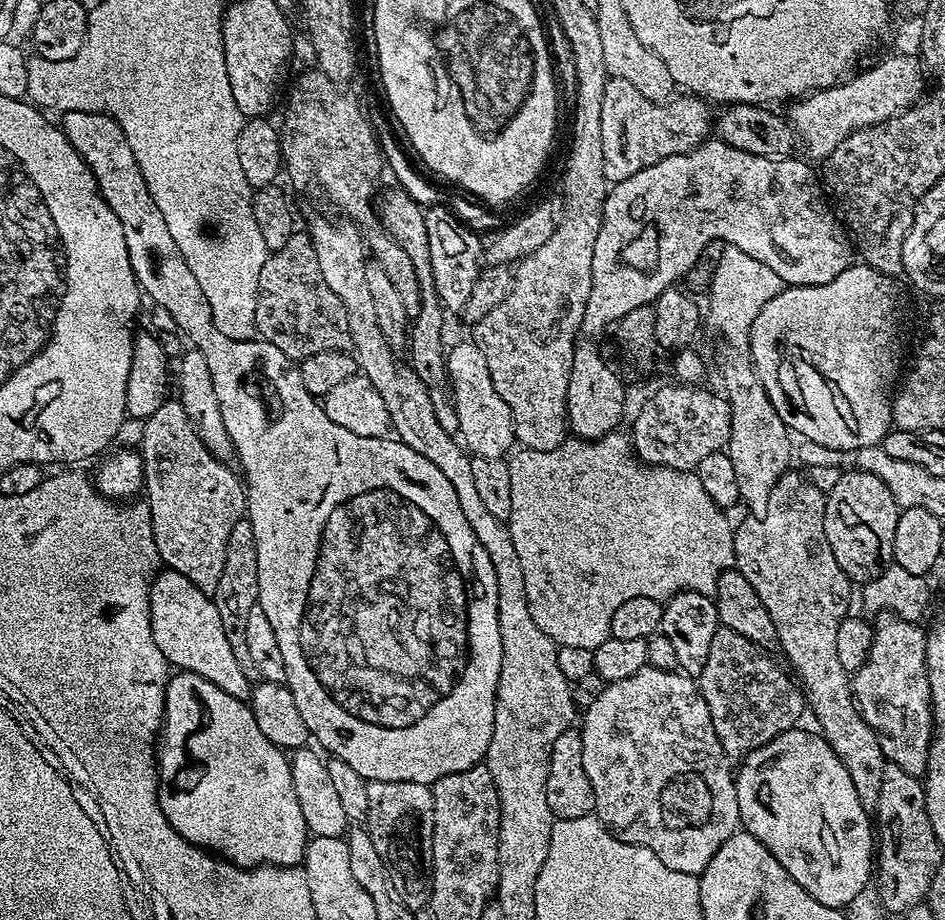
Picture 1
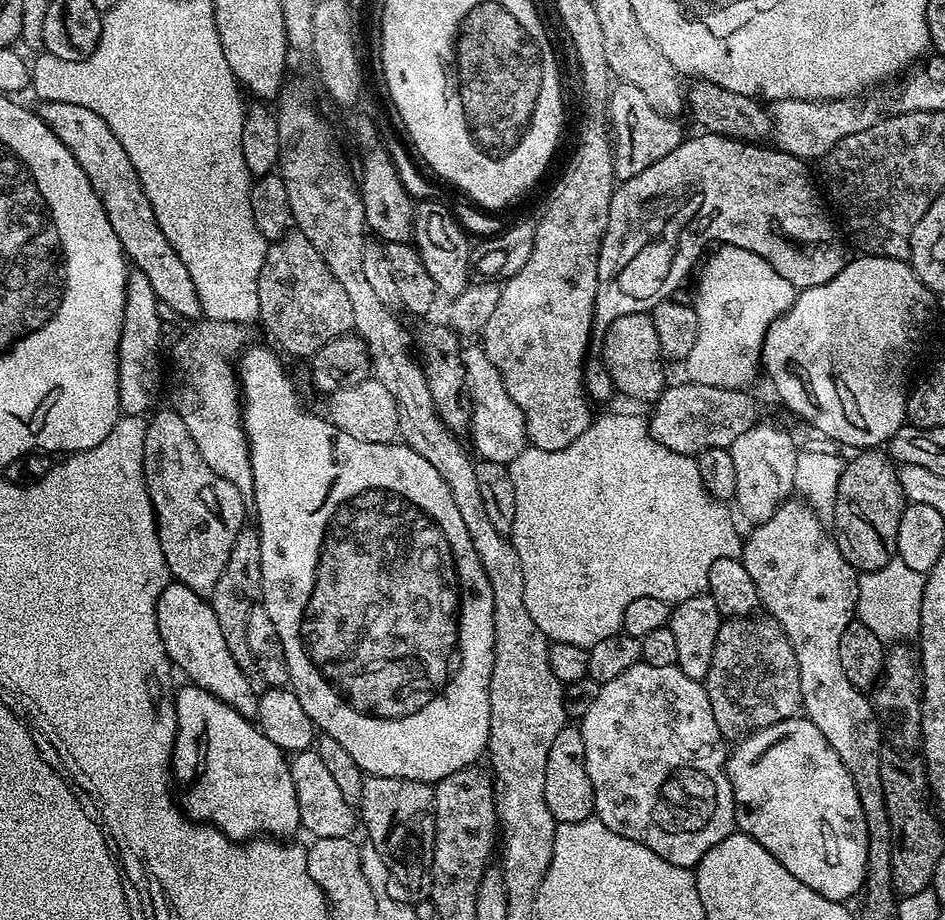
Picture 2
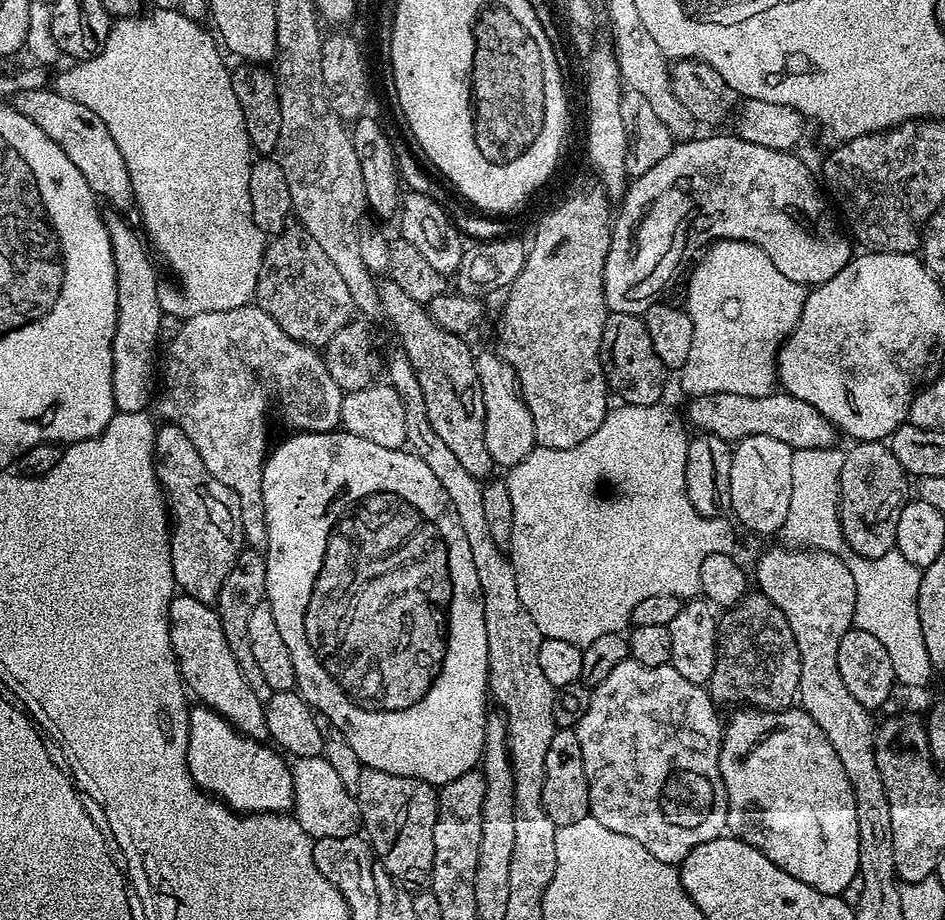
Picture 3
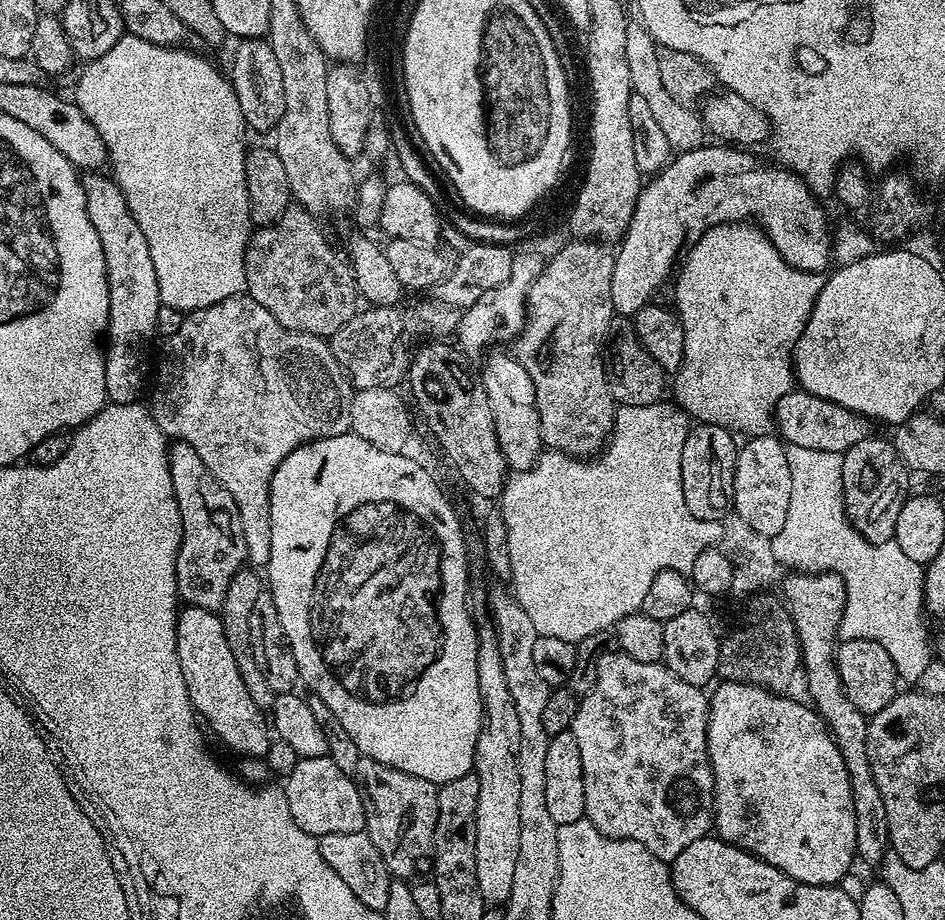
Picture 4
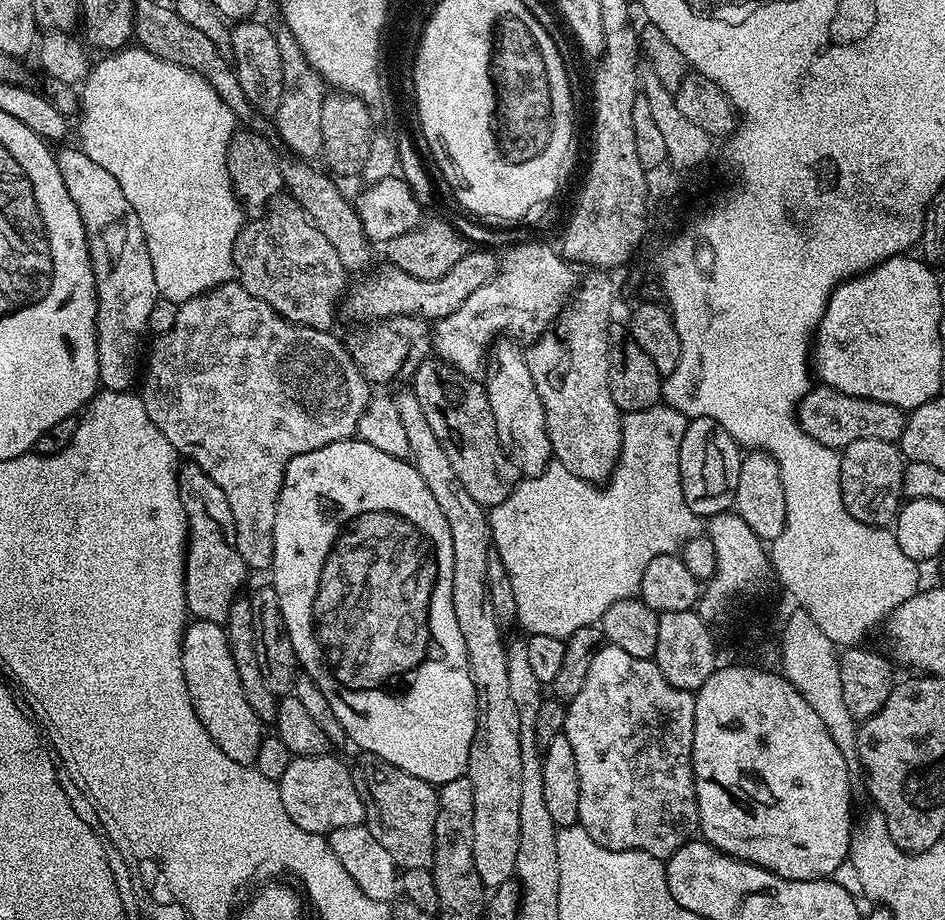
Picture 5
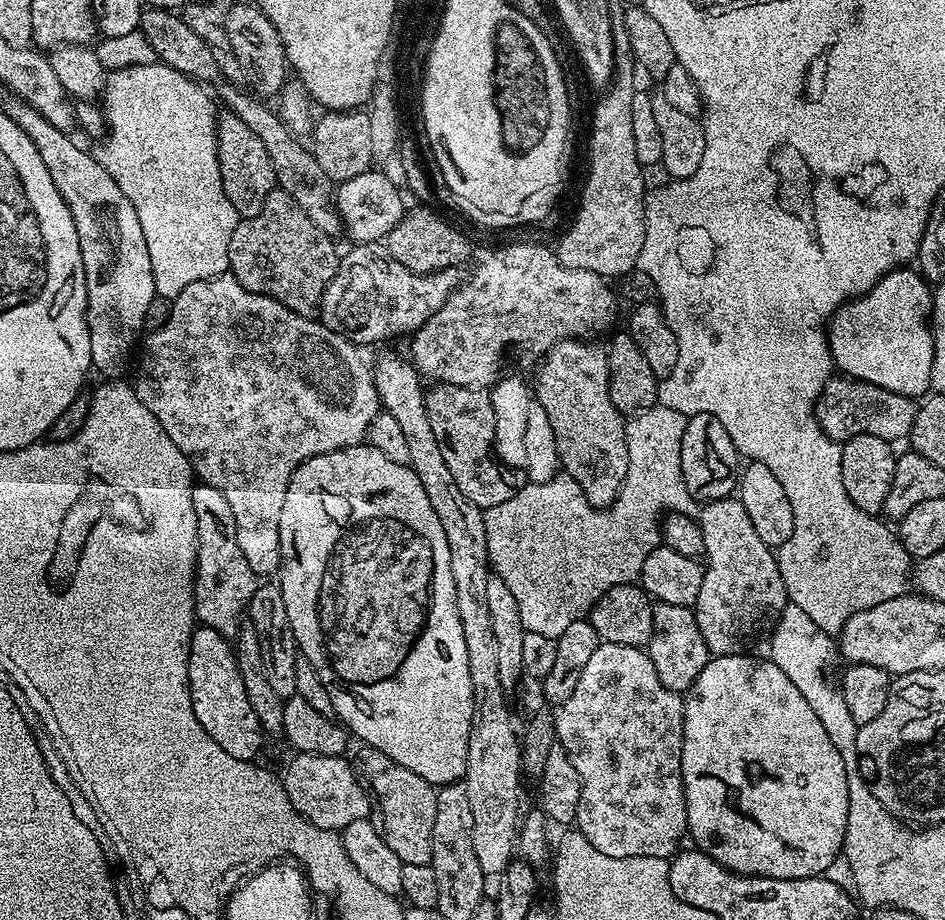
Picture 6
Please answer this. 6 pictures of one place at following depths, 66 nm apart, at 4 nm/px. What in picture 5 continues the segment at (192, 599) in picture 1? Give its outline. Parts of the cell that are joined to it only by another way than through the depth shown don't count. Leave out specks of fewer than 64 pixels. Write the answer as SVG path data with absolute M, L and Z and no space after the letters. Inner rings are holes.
M193 619L184 629L180 649L186 690L190 694L194 714L198 714L206 734L214 738L218 750L222 750L226 758L255 765L260 756L260 743L264 740L266 728L260 723L258 714L254 714L250 702L246 702L246 694L242 694L242 682L238 679L238 669L234 666L225 625Z

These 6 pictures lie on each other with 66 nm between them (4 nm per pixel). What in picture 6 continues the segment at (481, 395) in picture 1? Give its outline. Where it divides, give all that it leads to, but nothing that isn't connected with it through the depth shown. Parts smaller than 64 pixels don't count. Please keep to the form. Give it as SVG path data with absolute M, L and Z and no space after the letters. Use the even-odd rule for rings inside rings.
M504 374L492 385L490 395L496 419L495 455L509 468L520 469L533 484L556 477L560 459L554 430L550 430L550 418L546 418L546 410L542 402L538 402L533 385L526 384L520 376Z

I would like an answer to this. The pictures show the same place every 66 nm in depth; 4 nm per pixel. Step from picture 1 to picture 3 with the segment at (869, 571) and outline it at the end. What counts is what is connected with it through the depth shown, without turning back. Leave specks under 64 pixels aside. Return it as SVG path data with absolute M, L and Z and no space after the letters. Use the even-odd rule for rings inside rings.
M875 440L856 442L852 449L844 452L842 462L842 474L840 475L840 525L844 535L845 545L855 555L864 556L868 560L880 558L882 554L893 551L896 547L896 531L898 530L898 518L900 509L906 503L906 497L910 492L909 477L904 467L894 458L891 447L887 443Z

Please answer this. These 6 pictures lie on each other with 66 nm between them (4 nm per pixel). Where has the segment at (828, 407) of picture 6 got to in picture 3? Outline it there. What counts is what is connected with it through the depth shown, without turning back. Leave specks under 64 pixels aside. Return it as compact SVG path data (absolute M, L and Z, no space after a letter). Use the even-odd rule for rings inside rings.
M773 390L766 396L709 396L692 398L687 401L687 423L693 424L696 430L709 436L717 436L729 442L745 440L747 436L766 434L770 438L778 438L778 442L786 442L793 450L814 450L815 448L837 447L838 429L810 402L802 402L802 398L794 398L789 392Z

